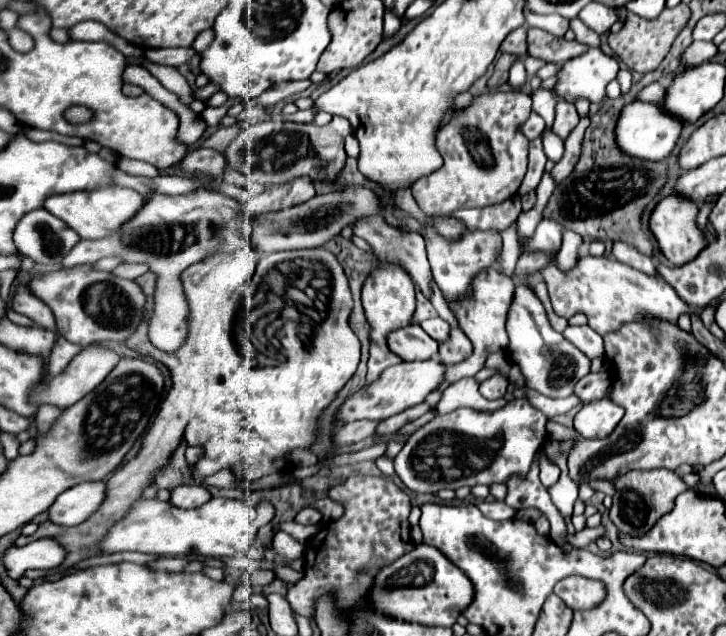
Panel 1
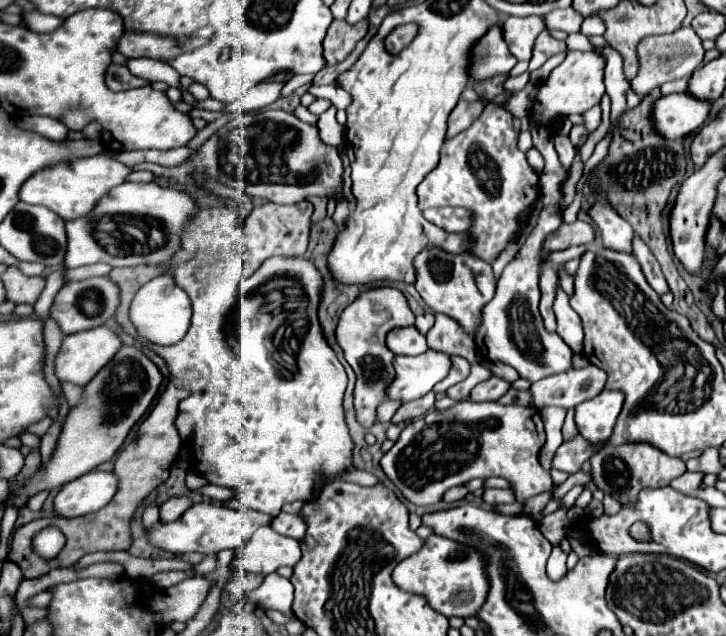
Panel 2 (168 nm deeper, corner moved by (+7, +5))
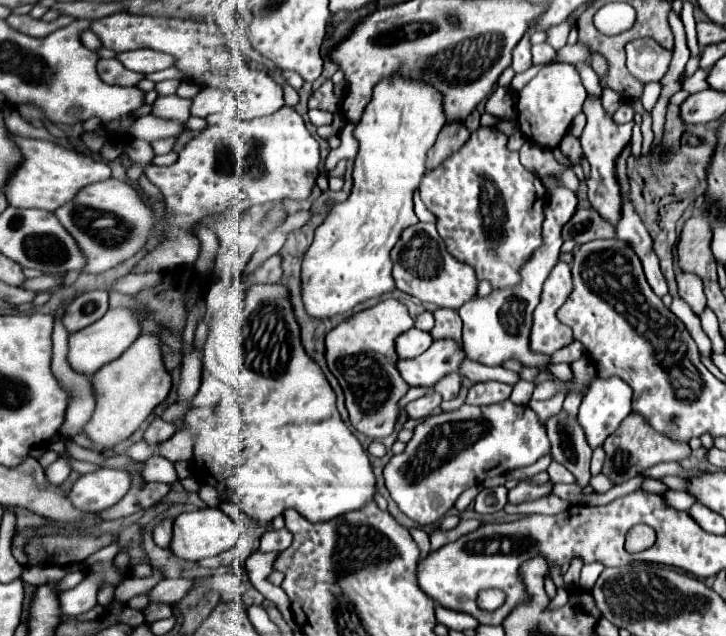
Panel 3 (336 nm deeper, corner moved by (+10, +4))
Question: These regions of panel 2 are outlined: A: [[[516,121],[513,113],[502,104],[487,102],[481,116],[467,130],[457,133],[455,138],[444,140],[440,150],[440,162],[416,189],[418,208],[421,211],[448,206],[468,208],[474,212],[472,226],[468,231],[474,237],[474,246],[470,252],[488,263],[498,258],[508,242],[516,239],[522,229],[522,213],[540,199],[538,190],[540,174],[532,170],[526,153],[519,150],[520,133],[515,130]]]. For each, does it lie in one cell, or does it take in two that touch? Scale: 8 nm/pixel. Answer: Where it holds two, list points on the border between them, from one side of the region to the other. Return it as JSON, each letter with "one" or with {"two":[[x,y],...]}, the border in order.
{"A":"one"}

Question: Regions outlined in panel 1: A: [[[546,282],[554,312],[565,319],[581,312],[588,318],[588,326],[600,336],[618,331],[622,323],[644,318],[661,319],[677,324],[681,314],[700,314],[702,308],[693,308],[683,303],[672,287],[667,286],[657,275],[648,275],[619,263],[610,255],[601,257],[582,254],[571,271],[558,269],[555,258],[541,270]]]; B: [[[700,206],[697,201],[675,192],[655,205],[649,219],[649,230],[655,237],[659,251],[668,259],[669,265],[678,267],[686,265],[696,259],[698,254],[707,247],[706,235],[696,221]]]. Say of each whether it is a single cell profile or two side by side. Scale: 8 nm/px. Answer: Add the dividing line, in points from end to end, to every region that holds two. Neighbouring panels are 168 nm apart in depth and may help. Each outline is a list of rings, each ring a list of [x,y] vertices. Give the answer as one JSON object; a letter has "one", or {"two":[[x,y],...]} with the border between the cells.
{"A":"one","B":"one"}

